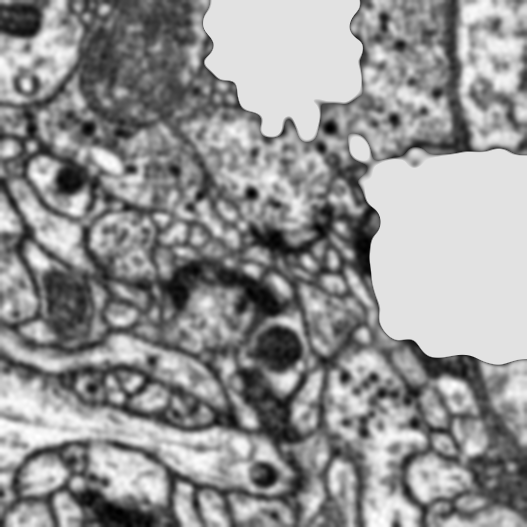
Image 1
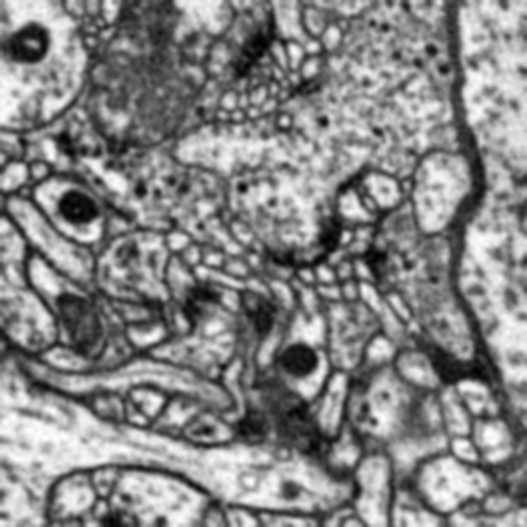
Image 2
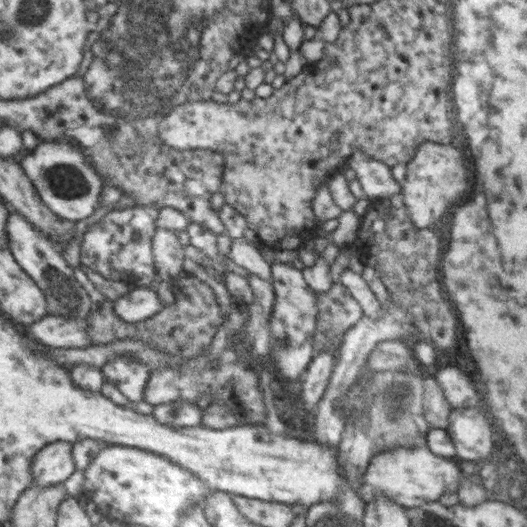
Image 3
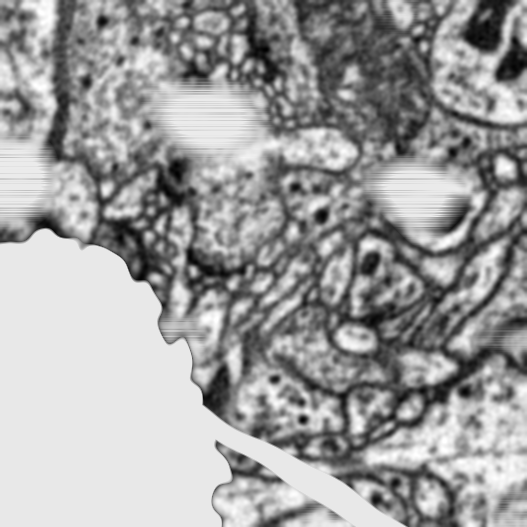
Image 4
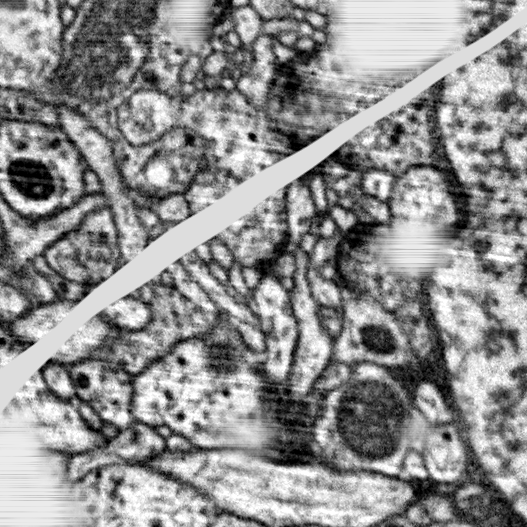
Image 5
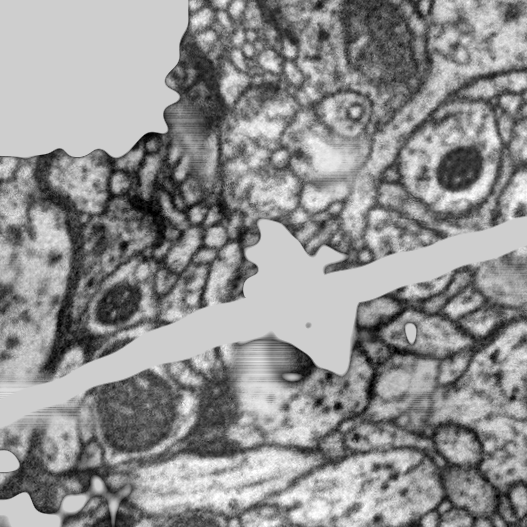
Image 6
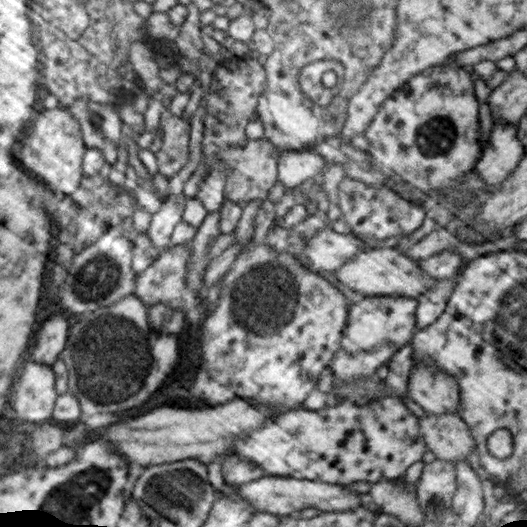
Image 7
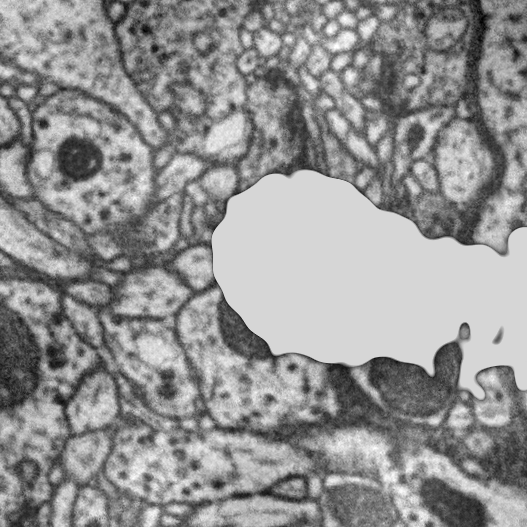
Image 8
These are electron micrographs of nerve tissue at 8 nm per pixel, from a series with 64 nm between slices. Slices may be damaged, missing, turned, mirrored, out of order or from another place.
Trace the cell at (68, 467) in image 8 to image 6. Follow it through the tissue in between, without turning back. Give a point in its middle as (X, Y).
(464, 488)

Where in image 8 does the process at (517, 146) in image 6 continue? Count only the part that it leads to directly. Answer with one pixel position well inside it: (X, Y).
(2, 124)

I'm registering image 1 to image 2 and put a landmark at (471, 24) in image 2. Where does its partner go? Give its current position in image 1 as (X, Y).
(470, 19)

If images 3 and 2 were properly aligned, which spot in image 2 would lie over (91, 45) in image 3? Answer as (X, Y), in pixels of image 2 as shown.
(94, 70)

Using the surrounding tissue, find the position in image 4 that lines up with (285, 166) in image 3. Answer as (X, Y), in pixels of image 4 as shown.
(220, 195)

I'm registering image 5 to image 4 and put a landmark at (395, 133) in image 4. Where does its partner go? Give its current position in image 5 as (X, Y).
(87, 102)

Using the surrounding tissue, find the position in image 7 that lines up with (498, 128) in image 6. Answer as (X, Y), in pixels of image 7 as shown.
(473, 98)

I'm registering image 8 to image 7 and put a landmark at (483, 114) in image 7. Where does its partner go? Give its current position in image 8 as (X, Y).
(31, 141)

